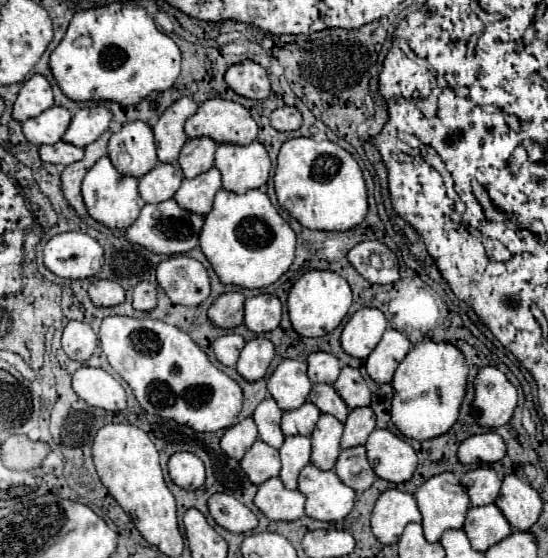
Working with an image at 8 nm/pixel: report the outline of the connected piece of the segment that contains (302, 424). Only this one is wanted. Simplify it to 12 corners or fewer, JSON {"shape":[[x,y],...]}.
{"shape":[[311,401],[285,411],[283,435],[311,435],[321,411]]}

